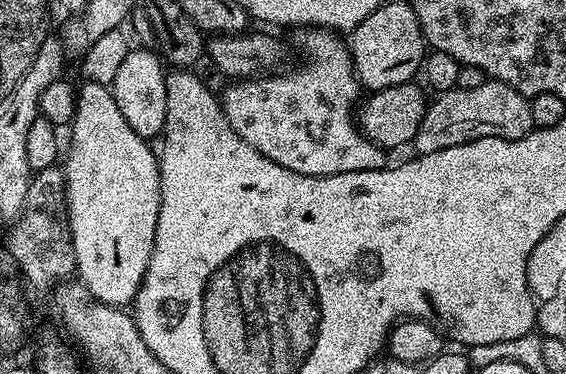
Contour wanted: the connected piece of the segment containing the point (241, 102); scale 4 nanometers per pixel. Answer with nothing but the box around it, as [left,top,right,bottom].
[222,28,385,178]

